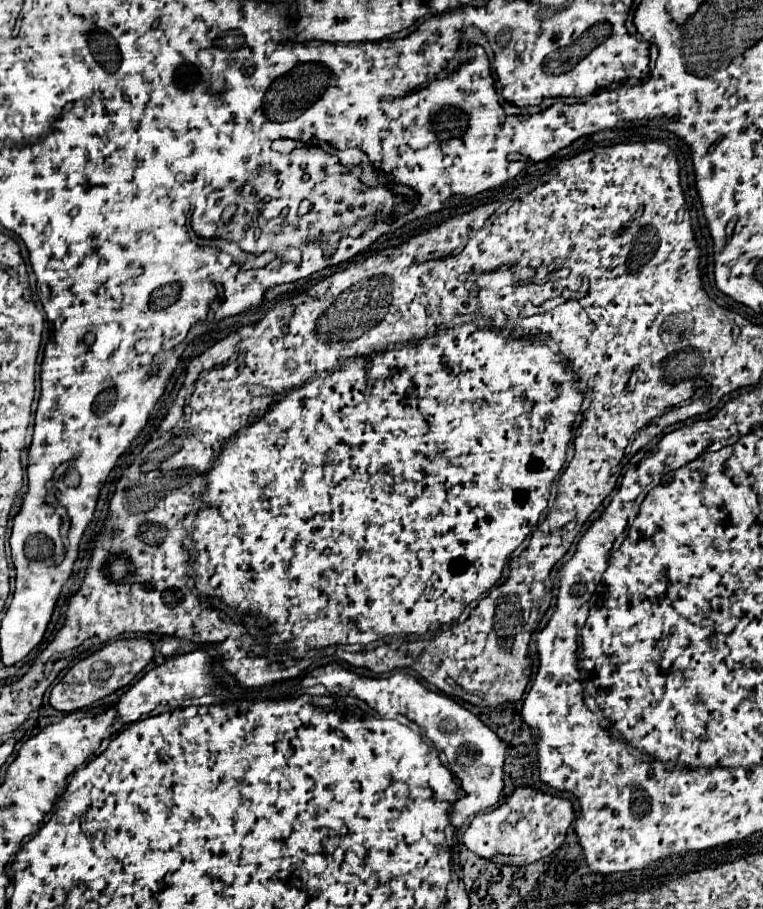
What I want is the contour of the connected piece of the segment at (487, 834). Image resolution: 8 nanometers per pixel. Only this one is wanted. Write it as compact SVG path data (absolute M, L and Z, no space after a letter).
M516 788L500 808L488 814L478 814L464 832L462 842L474 854L496 864L526 866L552 854L564 842L566 830L572 820L574 810L568 798L546 796L532 788Z

